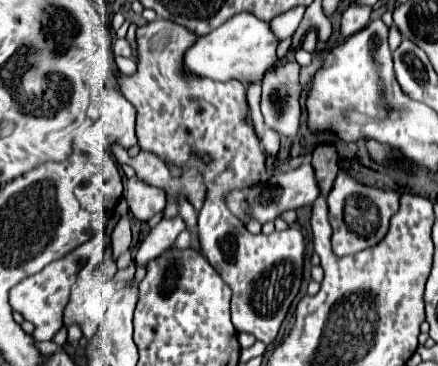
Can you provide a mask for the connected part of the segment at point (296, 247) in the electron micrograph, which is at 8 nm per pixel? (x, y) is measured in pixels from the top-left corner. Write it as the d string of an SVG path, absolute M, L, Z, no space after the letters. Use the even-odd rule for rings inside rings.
M156 18L146 26L136 30L136 46L138 46L138 70L134 74L122 74L118 70L118 86L120 92L130 100L136 110L136 136L138 146L144 152L156 154L168 168L176 166L182 174L186 168L200 172L202 182L206 186L204 208L198 216L198 236L202 254L214 266L214 270L222 276L222 280L232 288L232 324L238 332L248 332L256 336L256 340L270 344L274 342L280 324L294 300L296 292L300 290L302 282L302 262L304 262L304 238L298 226L292 226L284 232L270 234L270 236L252 236L246 226L228 210L226 196L232 190L250 190L262 182L262 172L266 172L266 156L256 136L256 130L250 122L250 106L246 100L246 84L238 80L230 82L214 82L210 78L194 76L186 70L184 56L186 50L198 40L198 36L176 22ZM198 152L210 156L210 162L204 162Z

